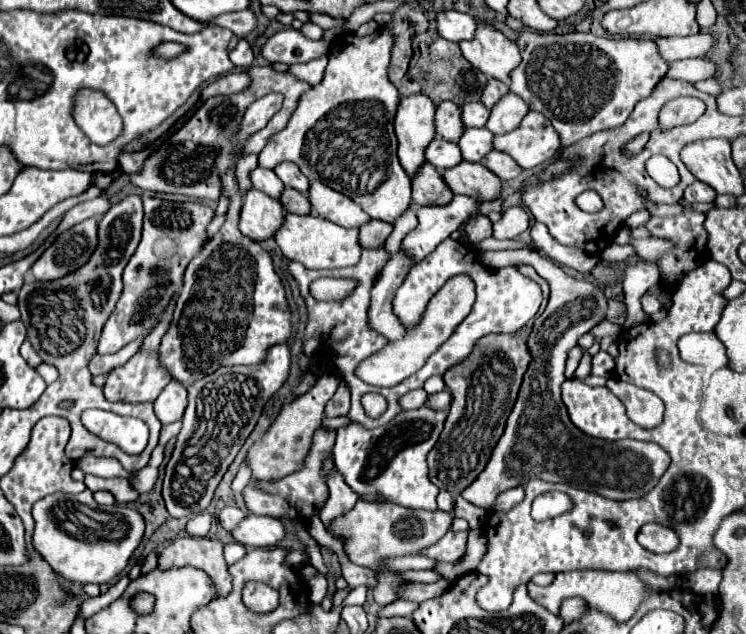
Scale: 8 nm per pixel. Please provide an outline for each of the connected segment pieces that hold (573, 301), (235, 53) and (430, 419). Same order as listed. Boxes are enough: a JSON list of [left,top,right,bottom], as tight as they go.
[[465,248,669,508],[229,38,255,68],[333,406,447,510]]

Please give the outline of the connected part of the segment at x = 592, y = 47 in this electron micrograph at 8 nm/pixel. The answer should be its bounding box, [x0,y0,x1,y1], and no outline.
[511,28,669,146]

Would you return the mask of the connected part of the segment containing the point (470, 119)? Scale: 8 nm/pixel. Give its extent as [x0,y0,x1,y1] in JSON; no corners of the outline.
[461,102,489,128]

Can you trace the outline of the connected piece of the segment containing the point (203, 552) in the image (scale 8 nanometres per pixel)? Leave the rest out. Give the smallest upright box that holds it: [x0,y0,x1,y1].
[159,536,231,596]

